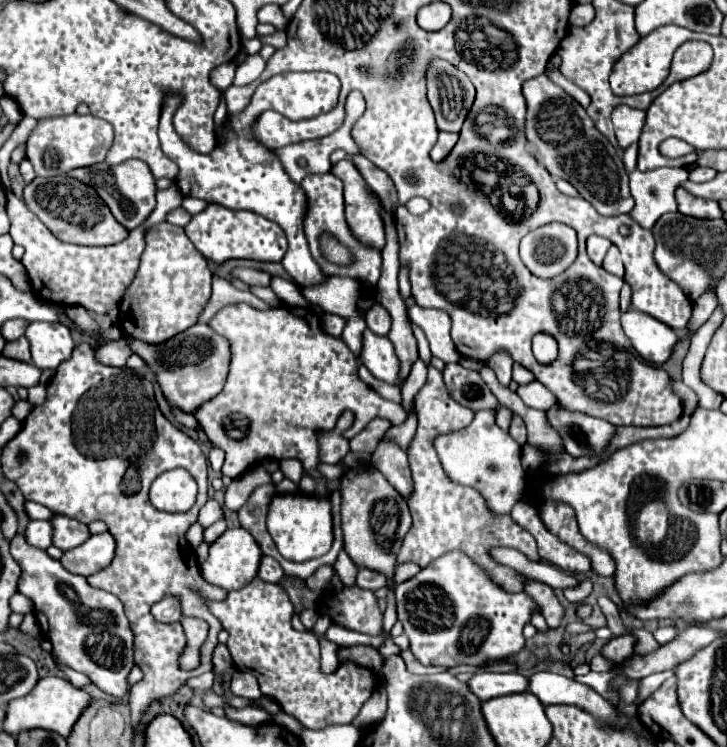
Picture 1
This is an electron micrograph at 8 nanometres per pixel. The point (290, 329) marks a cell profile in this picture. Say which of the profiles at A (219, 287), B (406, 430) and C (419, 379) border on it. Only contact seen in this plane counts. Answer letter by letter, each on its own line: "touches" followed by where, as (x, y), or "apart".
A: touches (239, 302)
B: touches (403, 422)
C: touches (403, 409)

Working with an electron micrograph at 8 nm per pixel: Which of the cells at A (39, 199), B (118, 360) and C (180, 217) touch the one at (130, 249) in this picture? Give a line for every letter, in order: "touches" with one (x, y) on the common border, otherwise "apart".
A: touches (66, 241)
B: touches (139, 260)
C: touches (170, 211)

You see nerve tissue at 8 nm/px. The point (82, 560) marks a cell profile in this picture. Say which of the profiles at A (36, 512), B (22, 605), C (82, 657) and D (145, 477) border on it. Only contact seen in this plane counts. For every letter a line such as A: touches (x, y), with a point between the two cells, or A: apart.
A: apart
B: apart
C: touches (71, 571)
D: touches (113, 556)

